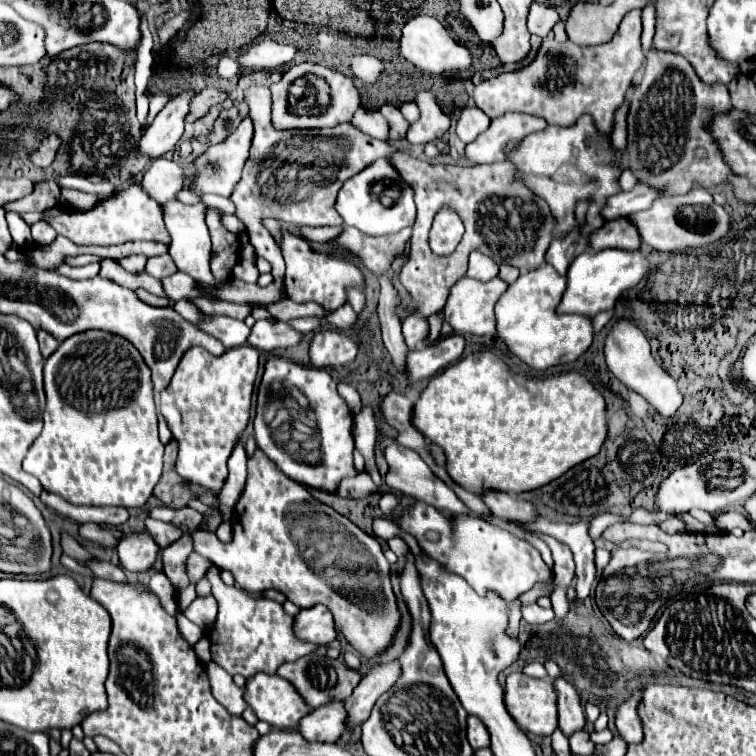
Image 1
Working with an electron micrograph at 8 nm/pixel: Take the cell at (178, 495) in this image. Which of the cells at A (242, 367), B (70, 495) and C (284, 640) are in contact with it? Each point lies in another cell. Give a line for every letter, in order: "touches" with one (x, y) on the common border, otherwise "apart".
A: touches (176, 461)
B: touches (161, 472)
C: apart

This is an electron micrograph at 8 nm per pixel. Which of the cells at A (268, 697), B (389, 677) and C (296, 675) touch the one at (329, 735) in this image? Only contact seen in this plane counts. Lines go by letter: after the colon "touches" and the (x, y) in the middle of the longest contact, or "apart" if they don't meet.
A: touches (303, 717)
B: touches (347, 715)
C: touches (327, 704)

